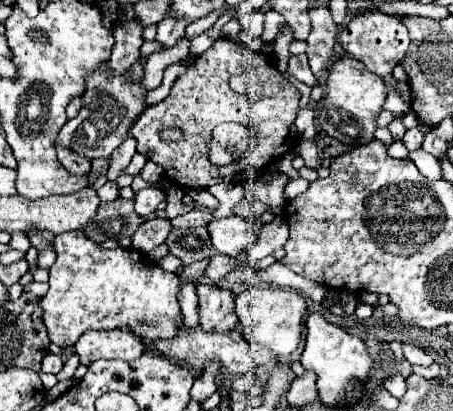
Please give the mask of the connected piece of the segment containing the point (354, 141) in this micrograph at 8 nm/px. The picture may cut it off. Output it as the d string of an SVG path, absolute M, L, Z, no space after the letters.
M341 57L329 67L327 81L327 93L317 105L317 121L321 129L329 137L335 137L349 147L359 147L373 141L373 133L377 129L375 119L383 111L383 103L387 99L387 87L383 79L367 71L357 59Z

